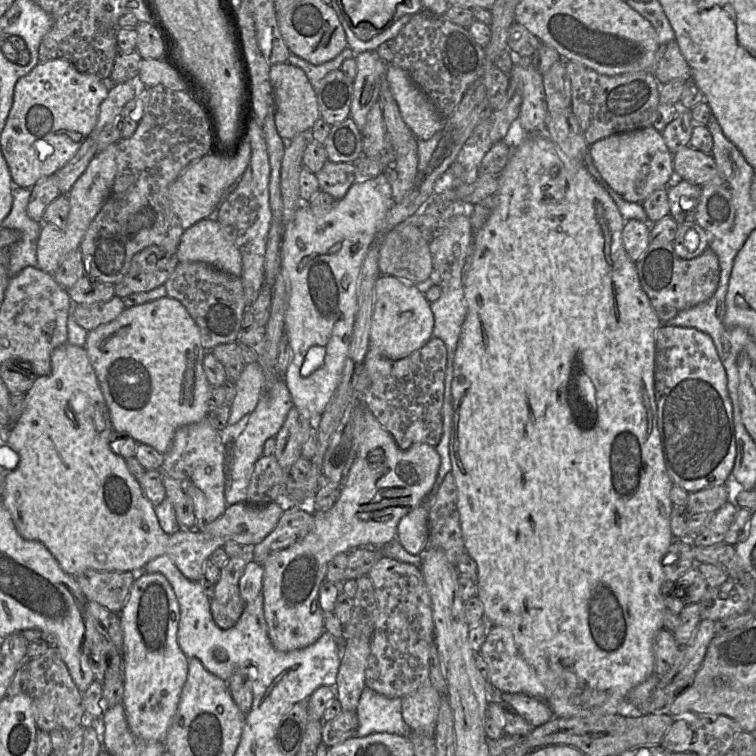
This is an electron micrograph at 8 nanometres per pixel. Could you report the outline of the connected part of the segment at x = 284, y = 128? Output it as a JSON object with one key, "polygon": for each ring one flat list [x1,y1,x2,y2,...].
{"polygon":[[288,62,274,64,270,68,270,82,276,104,275,125,280,137,285,141,290,141,300,133,310,132,321,116,316,91,305,72]]}

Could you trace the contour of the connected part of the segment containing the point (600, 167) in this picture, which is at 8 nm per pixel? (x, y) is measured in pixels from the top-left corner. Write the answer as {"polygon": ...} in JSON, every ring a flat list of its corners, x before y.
{"polygon":[[653,126,618,133,589,146,592,161,601,177,621,198,642,203,657,189,667,188,673,170,673,153]]}

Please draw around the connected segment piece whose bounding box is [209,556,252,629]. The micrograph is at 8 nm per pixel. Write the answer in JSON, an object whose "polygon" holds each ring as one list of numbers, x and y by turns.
{"polygon":[[251,557,229,558,214,585,214,595,210,600,210,611,214,622,221,629,229,629,236,624,243,613,245,603,239,592,239,580]]}

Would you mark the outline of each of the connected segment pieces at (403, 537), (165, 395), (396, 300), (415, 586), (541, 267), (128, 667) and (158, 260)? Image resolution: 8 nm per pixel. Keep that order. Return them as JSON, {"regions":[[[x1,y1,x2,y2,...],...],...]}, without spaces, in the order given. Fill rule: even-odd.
{"regions":[[[418,506,398,523,396,539,410,554,420,554,428,547,428,508]],[[165,296,144,304,125,308,120,315,109,323,88,331,85,346,90,364,96,374,101,391,105,398,113,430,125,433,133,438,138,444,151,446,161,454,166,454,173,442,174,434,182,426,200,422,207,417,210,408,208,405,212,386,208,382,204,369,203,359,207,352,201,343,200,330,195,321,190,316,185,306,177,299]],[[381,275,375,284,370,347,377,348,383,356,391,360,404,359,420,350,433,338,435,320,430,304,414,284]],[[381,557,367,576,375,588,378,618,365,672,366,687,389,698,404,698,417,691,424,683,430,683,430,651,435,644,435,625,428,588,420,567,387,557]],[[529,135,518,148,512,150,506,166,498,175,498,183,498,191,493,195,495,197,495,207,482,228,473,233,472,246,464,272,464,296,467,303,467,315,454,356,452,380,453,426,449,443,449,455,451,472,458,490,457,506,465,549,477,564,476,595,484,606,484,620,489,626,502,626,512,631,520,654,535,669,539,679,546,687,547,704,554,717,573,718,617,713,631,715,636,713,637,708,627,705,629,692,635,686,647,680,652,674,655,674,653,643,657,632,664,628,663,618,667,610,661,595,661,586,667,580,662,566,662,559,675,539,671,531,671,512,674,504,670,497,670,491,674,484,665,465,662,441,657,425,654,388,655,333,662,325,662,322,653,309,649,297,640,285,635,262,629,258,624,248,622,230,625,221,614,200,594,180,584,163,573,162,563,156,546,135]],[[139,572,136,574,136,577,132,583,132,586,129,591,128,598,119,613,121,628,123,632,123,647,122,647,122,661,123,661,123,699,122,705,125,710,125,716,128,723,128,726,133,733,133,735,142,742,158,742,164,746,164,741,168,732,168,729,171,725,173,716,177,710,181,692,183,686,187,679,188,674,188,657,182,652,177,641,177,632,178,632,178,623,179,623,179,605,173,588,169,581,161,573,145,573]],[[155,245,144,248,133,256,123,280,114,285,115,295,123,299,164,285,178,263,176,253,166,254,163,248]]]}

